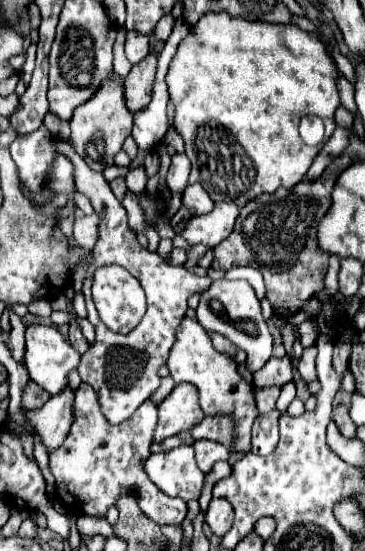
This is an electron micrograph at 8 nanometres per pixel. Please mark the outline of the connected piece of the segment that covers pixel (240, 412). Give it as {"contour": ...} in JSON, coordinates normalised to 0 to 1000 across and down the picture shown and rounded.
{"contour":[[[504,575],[488,601],[482,601],[482,623],[466,637],[460,652],[466,681],[482,695],[526,695],[548,713],[548,739],[559,753],[625,753],[641,764],[641,804],[636,815],[658,826],[674,826],[685,819],[685,775],[696,760],[707,757],[701,728],[696,728],[696,702],[690,695],[668,691],[652,677],[652,662],[625,648],[619,641],[597,641],[570,604],[548,593],[542,583]]]}

